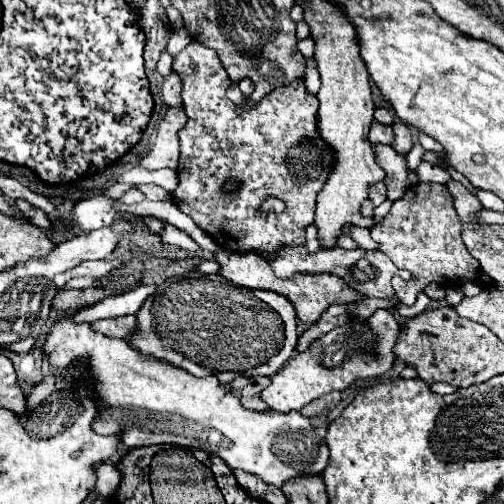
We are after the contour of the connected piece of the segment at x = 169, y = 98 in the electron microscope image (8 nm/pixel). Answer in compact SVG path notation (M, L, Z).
M171 73L169 77L165 77L161 93L163 93L163 101L169 107L181 107L181 79L177 79L177 75Z

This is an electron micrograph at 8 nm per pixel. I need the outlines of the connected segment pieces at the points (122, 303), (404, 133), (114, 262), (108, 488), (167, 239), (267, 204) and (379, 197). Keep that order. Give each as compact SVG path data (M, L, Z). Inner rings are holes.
M141 285L125 295L117 295L117 297L109 297L103 299L103 303L83 309L73 317L75 323L81 321L97 321L97 319L105 319L105 317L117 317L117 315L135 315L141 307L141 303L147 299L149 293L153 293L157 289L157 285Z
M399 119L393 123L393 133L395 133L395 141L391 143L391 147L399 153L399 155L407 155L409 151L411 151L411 147L413 147L413 143L411 143L411 131L409 131L409 127L405 125L405 123L401 123Z
M109 259L109 261L85 261L81 265L77 265L75 269L69 269L65 271L63 275L55 275L55 285L61 289L65 287L67 281L71 281L73 277L93 277L93 279L99 279L99 277L105 277L117 269L123 267L123 261L119 259Z
M103 463L97 469L97 487L95 487L95 491L99 495L103 495L103 497L115 495L113 491L117 489L119 483L121 483L121 471L113 463Z
M163 221L163 227L157 231L157 237L165 245L175 245L175 247L181 247L187 251L199 251L199 245L185 231L181 231L179 227L175 227L167 221Z
M271 197L271 199L265 199L261 203L261 211L265 211L265 213L283 213L285 203L281 199L277 199L277 197Z
M377 183L377 185L371 185L369 187L369 201L373 203L373 207L381 205L385 201L385 183Z

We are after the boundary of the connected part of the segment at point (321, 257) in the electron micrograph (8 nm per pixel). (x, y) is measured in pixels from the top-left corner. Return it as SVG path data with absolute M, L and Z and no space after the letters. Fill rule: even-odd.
M305 245L299 247L281 247L279 251L267 253L265 251L265 259L269 259L267 263L271 265L273 273L277 277L293 277L295 273L311 273L311 275L319 275L319 273L331 273L341 277L349 287L353 287L355 291L359 291L365 297L375 297L375 299L387 299L396 305L395 310L403 317L412 318L422 313L431 299L421 292L418 295L417 301L414 305L408 307L401 304L398 297L391 287L391 279L393 275L401 275L405 281L411 279L411 273L405 269L397 269L391 259L381 253L381 251L363 251L363 249L355 249L355 251L343 251L341 247L333 247L333 249L321 249L317 253L309 253Z

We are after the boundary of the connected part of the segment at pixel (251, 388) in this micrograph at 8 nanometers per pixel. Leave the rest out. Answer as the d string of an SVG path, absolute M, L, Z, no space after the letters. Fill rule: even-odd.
M251 377L249 383L241 389L241 405L251 411L269 411L269 405L261 399L261 391L271 383L269 377Z

